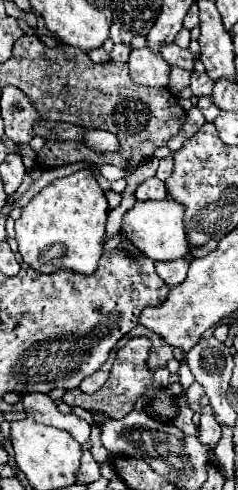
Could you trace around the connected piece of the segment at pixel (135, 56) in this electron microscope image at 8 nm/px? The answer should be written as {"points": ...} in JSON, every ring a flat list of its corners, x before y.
{"points":[[131,49,129,75,135,83,147,87,165,87,169,83,169,63,151,49]]}

